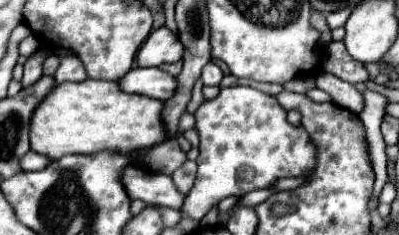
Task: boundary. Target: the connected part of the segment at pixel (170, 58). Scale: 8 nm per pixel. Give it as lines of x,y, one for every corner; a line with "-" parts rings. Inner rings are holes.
168,27
154,29
144,45
138,51
136,63
140,67
158,67
162,63
176,63
182,59
184,47
178,39
178,33
170,31

